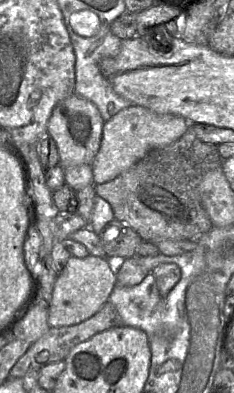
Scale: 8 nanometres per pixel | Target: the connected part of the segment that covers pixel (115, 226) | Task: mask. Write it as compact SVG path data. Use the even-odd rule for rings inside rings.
M115 219L99 234L107 257L130 258L137 255L142 237L132 228Z

